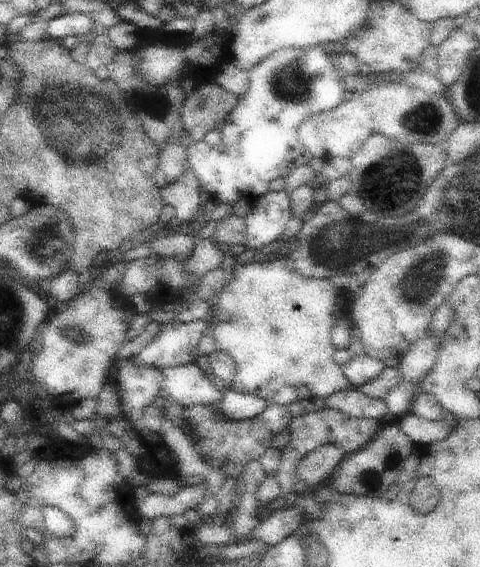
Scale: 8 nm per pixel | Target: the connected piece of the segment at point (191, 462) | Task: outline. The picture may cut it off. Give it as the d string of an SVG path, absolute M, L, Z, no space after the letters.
M161 408L161 432L163 440L171 446L171 452L175 454L177 460L177 484L179 486L193 486L193 484L207 484L209 494L217 494L217 490L225 484L229 476L225 476L223 470L215 470L203 462L203 458L195 452L191 440L177 428L175 424L169 422L167 410Z

